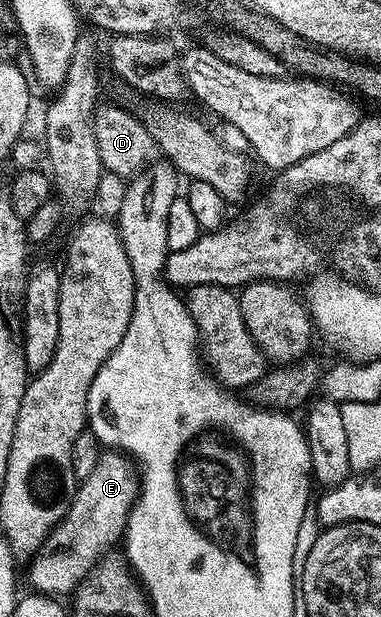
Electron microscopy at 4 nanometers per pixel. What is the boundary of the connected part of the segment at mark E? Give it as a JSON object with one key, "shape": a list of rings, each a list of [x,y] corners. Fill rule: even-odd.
{"shape":[[[108,449],[101,452],[93,472],[82,479],[77,486],[74,501],[66,513],[66,517],[46,537],[46,541],[31,556],[28,567],[28,579],[33,583],[35,590],[42,595],[53,597],[71,596],[79,587],[81,581],[87,577],[93,567],[113,550],[116,542],[125,538],[128,530],[128,517],[139,498],[141,482],[135,462],[123,452],[116,449]]]}

